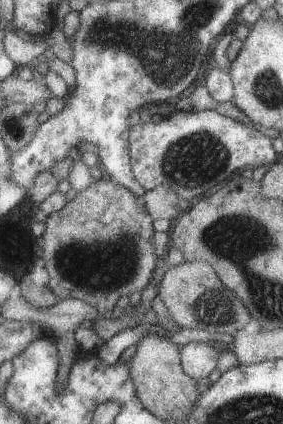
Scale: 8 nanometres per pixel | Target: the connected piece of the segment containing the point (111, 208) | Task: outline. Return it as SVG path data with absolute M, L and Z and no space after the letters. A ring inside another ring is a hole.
M103 176L86 191L77 192L76 197L66 203L59 212L51 213L45 222L47 226L44 241L44 259L49 273L49 287L61 300L78 298L96 309L108 313L116 308L116 303L136 291L144 291L154 277L158 263L154 245L154 218L143 199L137 198L130 189Z

